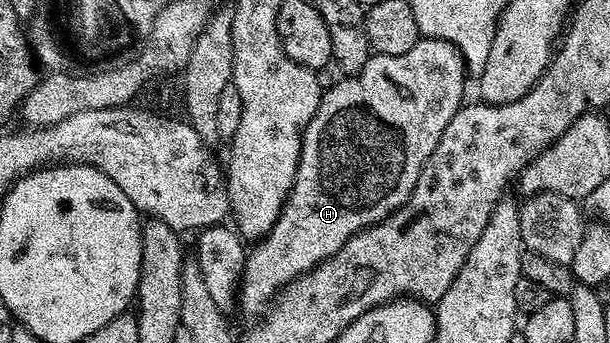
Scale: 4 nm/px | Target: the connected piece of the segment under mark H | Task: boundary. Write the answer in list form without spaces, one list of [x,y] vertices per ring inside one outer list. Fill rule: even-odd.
[[[419,37],[418,42],[412,44],[412,48],[408,48],[408,52],[404,52],[400,56],[371,53],[362,71],[353,76],[339,77],[340,80],[335,86],[327,85],[323,89],[320,104],[316,108],[312,120],[302,131],[302,147],[300,148],[300,160],[296,168],[296,180],[294,181],[294,187],[290,190],[290,195],[286,197],[286,205],[282,207],[276,224],[266,233],[266,237],[249,247],[242,280],[238,287],[236,306],[239,311],[242,309],[250,317],[250,320],[261,319],[274,299],[277,298],[279,290],[285,288],[289,282],[296,281],[301,274],[307,274],[312,267],[327,262],[333,254],[340,252],[340,248],[344,248],[344,244],[348,244],[348,240],[352,236],[356,236],[362,230],[367,230],[369,226],[375,226],[377,222],[383,222],[389,214],[393,214],[395,210],[406,203],[407,198],[414,191],[414,185],[420,176],[422,165],[430,159],[436,144],[440,144],[444,128],[448,128],[452,116],[456,116],[456,112],[462,109],[464,105],[462,93],[466,90],[466,78],[468,79],[466,61],[462,59],[462,53],[455,46],[439,38]],[[374,114],[384,125],[391,126],[394,130],[374,130]]]

